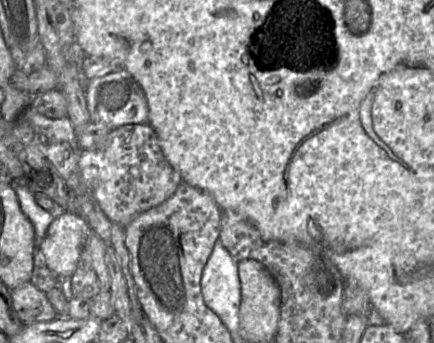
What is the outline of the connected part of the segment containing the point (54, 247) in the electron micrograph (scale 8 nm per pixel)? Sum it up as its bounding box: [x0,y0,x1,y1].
[40,212,91,278]

